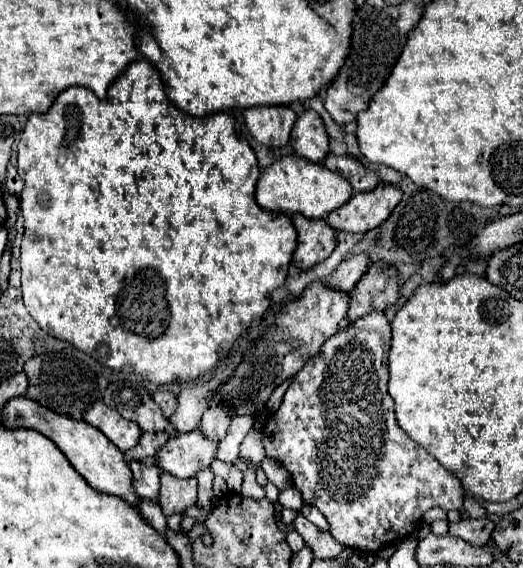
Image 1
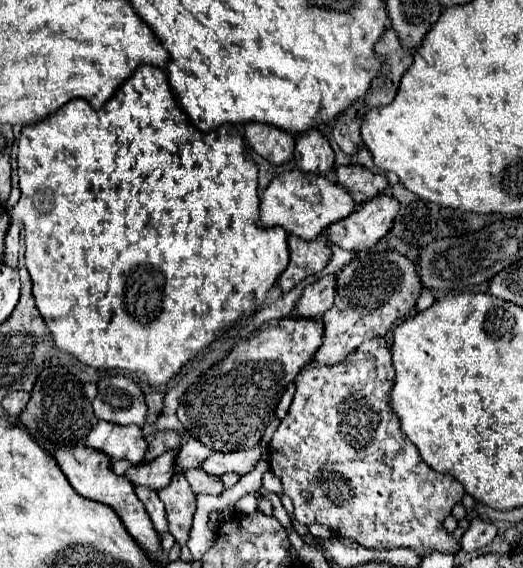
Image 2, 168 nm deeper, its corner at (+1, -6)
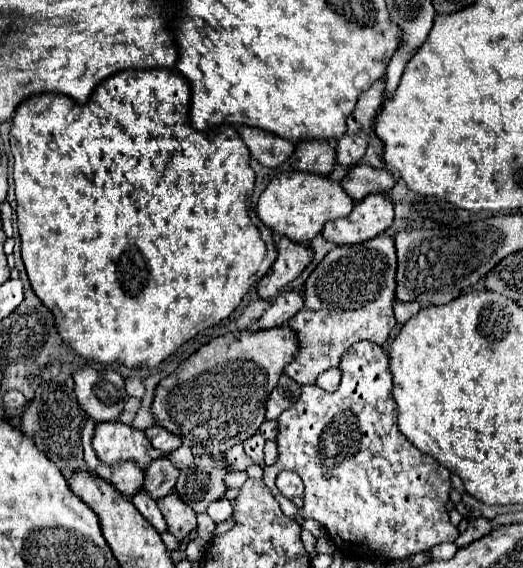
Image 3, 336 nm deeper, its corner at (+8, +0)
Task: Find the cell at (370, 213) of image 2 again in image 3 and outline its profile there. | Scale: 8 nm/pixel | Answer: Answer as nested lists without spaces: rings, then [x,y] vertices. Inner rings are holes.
[[[375,193],[359,201],[349,217],[329,221],[323,227],[321,235],[335,245],[363,243],[389,229],[391,223],[393,223],[393,201],[389,197]]]

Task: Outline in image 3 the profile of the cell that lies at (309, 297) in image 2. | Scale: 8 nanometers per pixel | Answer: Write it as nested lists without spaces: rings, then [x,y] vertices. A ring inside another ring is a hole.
[[[285,291],[275,297],[273,305],[257,319],[257,329],[271,329],[285,325],[299,309],[303,307],[301,293],[297,291]]]

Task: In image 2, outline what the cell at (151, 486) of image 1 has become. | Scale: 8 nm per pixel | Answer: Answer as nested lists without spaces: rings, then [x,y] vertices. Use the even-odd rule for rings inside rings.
[[[136,487],[136,495],[138,499],[144,503],[154,527],[158,533],[168,531],[168,523],[166,523],[166,511],[164,511],[164,503],[158,497],[158,491],[150,489],[150,487]]]

